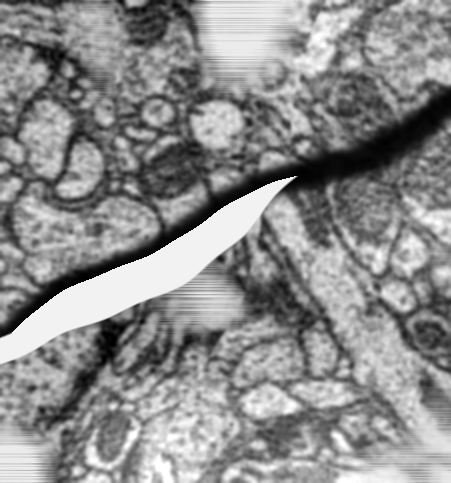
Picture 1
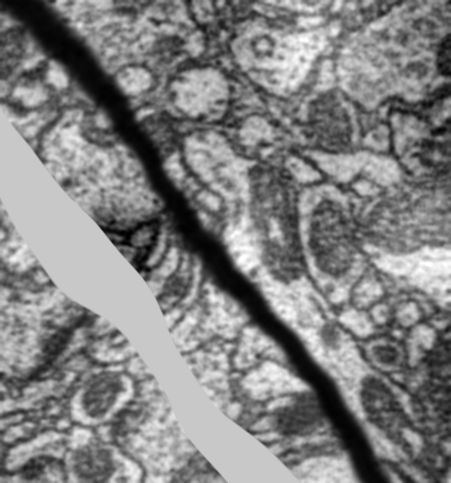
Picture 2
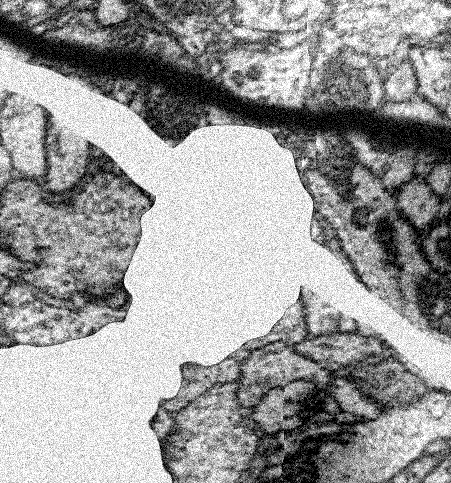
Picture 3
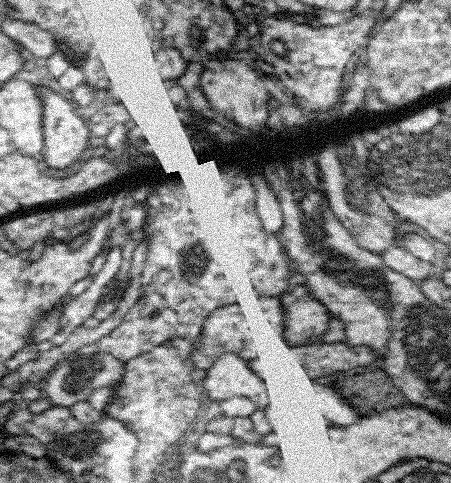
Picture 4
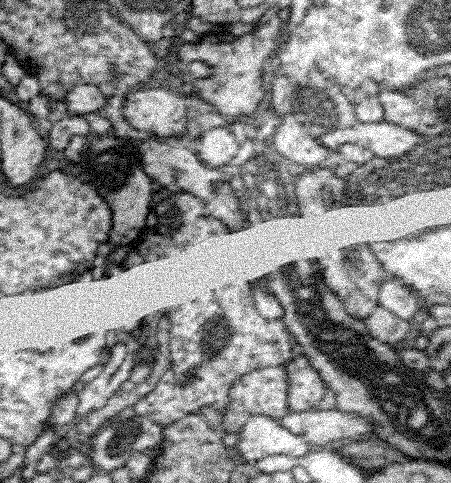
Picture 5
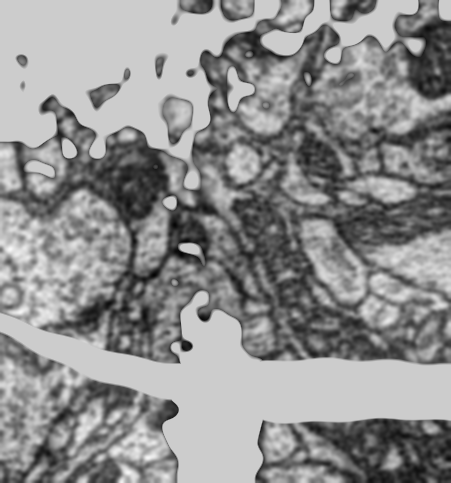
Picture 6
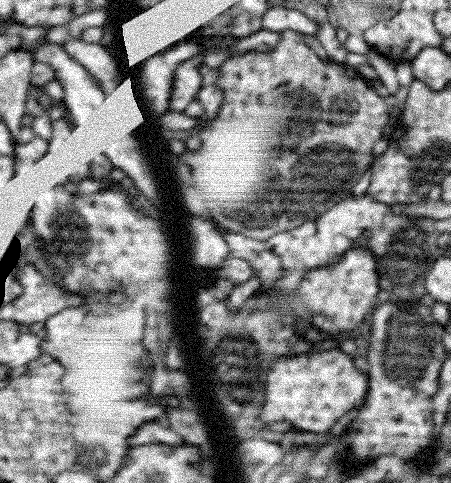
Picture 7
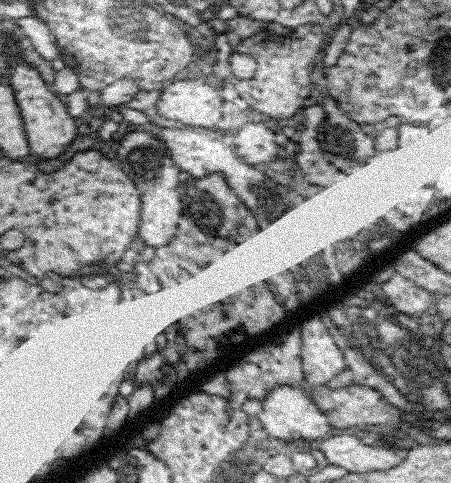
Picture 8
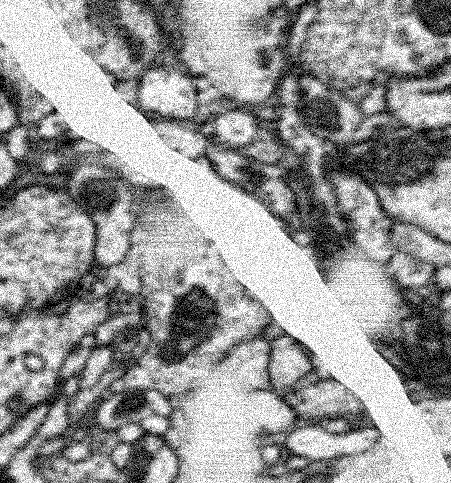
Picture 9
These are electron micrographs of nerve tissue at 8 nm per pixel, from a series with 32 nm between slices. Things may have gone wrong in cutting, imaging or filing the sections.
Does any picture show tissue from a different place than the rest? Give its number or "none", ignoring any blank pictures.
7

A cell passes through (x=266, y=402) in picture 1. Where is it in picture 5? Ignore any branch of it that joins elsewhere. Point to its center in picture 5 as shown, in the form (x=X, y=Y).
(x=263, y=437)

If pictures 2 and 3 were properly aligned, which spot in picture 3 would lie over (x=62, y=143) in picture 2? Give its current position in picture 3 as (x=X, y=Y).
(x=23, y=215)

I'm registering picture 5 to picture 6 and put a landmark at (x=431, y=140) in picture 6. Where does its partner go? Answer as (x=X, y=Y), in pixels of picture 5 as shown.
(x=431, y=90)

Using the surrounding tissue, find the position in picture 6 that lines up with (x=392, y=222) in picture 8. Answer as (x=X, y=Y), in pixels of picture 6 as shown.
(x=349, y=200)

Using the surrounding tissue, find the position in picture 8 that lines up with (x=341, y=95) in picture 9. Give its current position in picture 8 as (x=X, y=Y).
(x=359, y=129)

